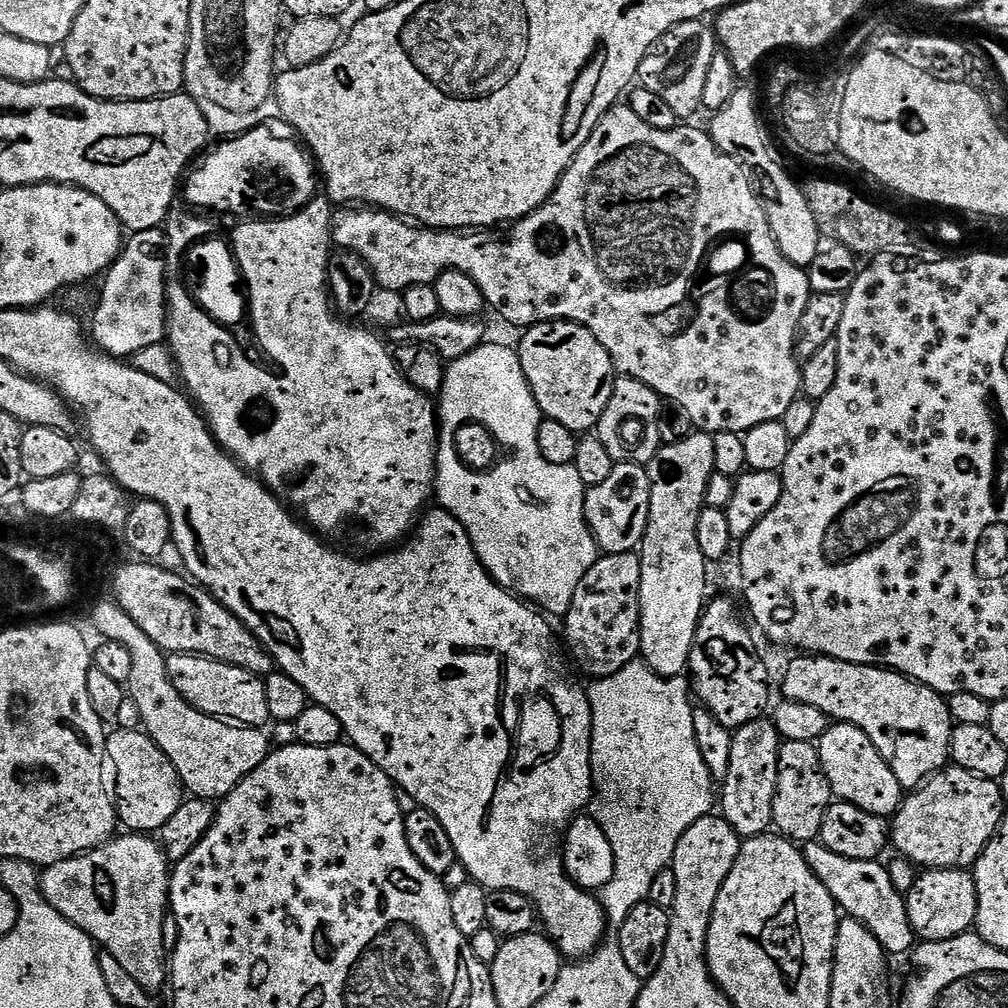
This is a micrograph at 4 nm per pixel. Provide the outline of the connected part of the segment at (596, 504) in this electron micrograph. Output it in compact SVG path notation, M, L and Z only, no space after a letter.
M613 463L608 477L584 494L584 522L596 539L597 549L609 556L639 549L649 512L650 482L647 467L643 464Z

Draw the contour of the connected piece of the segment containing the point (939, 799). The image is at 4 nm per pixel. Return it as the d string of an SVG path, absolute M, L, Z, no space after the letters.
M955 766L945 767L943 770L936 773L935 776L929 776L919 788L909 791L903 797L900 809L896 811L896 815L890 820L890 840L896 848L909 860L912 864L921 864L919 867L924 870L931 870L933 868L954 868L957 870L967 869L969 866L975 865L976 860L982 854L982 850L991 842L992 837L1000 828L1000 820L1006 815L1006 808L1004 808L1004 800L1006 800L1005 793L1001 792L999 783L994 780L987 780L981 776L976 776L972 772L967 772Z

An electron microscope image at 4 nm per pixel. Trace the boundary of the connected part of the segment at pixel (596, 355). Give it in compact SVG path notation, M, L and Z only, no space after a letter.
M551 320L545 324L533 324L523 333L518 347L520 365L524 371L526 382L538 402L541 413L554 422L562 422L566 430L577 434L588 434L600 423L606 410L606 402L610 402L614 383L614 365L610 354L598 342L590 330L582 324L569 320Z

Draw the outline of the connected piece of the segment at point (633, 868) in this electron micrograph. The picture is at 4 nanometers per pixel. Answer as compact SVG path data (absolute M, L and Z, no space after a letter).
M633 662L627 664L622 670L618 670L612 676L606 676L595 681L592 692L587 693L588 703L592 712L592 754L590 757L590 771L592 774L592 784L594 785L595 803L591 805L590 815L596 824L606 834L610 842L610 850L614 850L614 874L610 878L605 888L599 889L598 903L604 910L607 923L618 926L634 910L634 906L645 903L652 893L654 878L665 871L671 865L672 855L686 830L694 826L704 816L709 815L714 808L714 788L712 792L712 778L708 774L708 766L700 754L700 744L696 741L696 724L692 721L692 704L690 699L690 688L687 683L683 684L680 678L661 678L655 672L648 669L643 662Z

